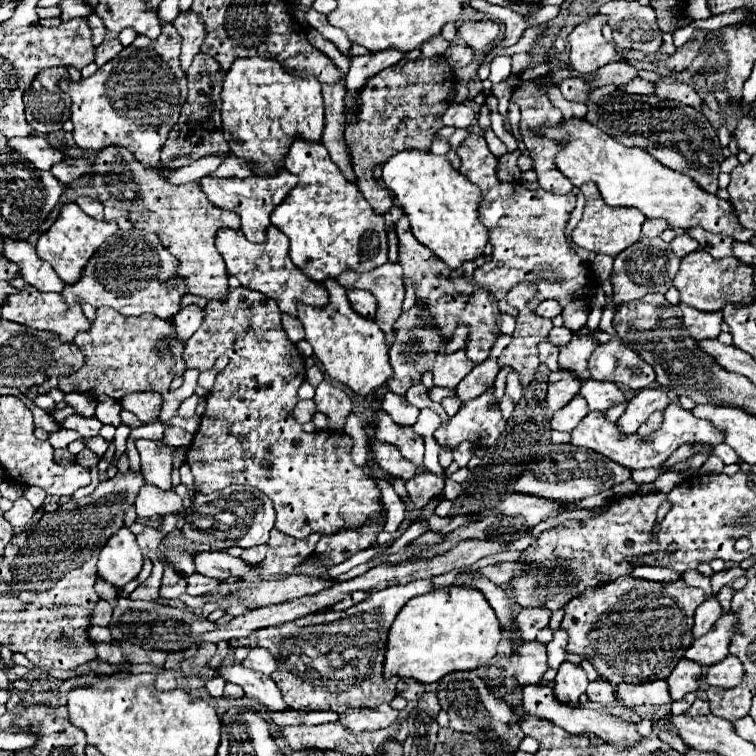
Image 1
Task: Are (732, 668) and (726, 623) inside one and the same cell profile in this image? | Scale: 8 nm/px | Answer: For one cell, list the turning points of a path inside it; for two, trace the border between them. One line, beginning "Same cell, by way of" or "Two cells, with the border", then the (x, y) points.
Two cells, with the border (708, 667), (712, 666), (713, 664), (717, 664), (717, 662), (722, 662), (729, 654)

